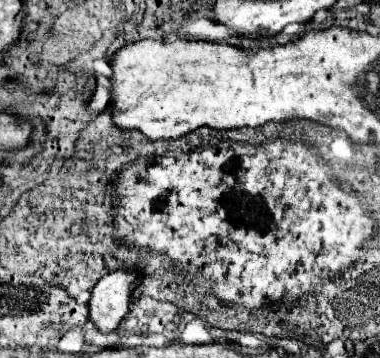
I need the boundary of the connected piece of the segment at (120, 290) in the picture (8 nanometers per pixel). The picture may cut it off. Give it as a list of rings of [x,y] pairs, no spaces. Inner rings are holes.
[[[116,270],[102,276],[92,288],[92,298],[88,302],[90,320],[102,334],[110,334],[118,328],[120,320],[128,314],[132,290],[138,284],[138,274],[128,270]]]

